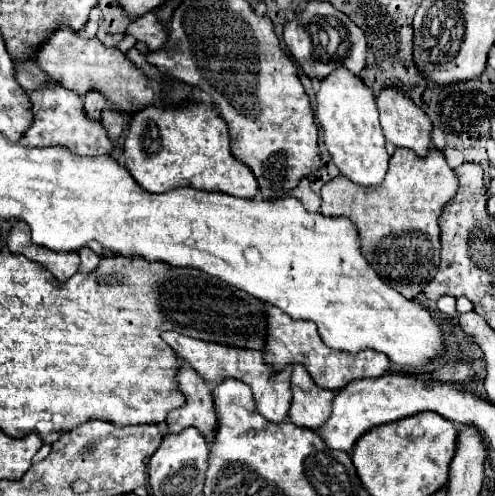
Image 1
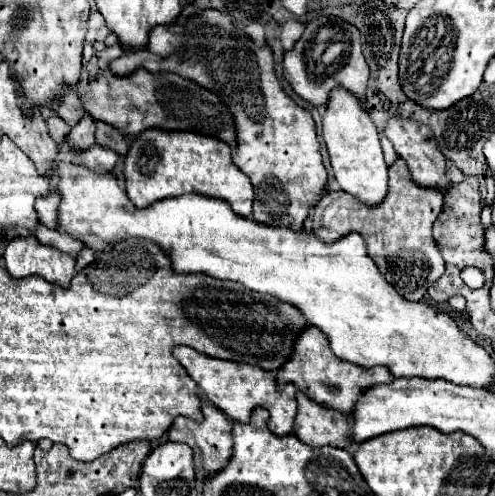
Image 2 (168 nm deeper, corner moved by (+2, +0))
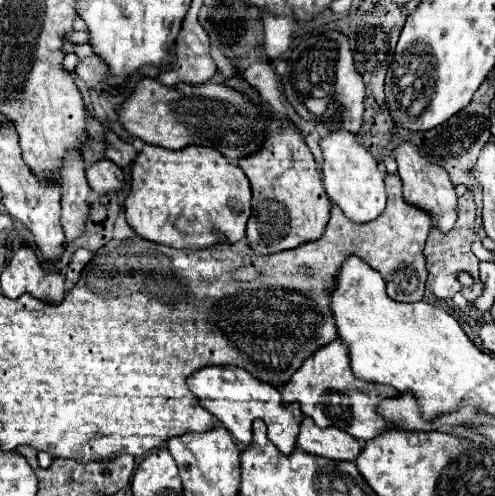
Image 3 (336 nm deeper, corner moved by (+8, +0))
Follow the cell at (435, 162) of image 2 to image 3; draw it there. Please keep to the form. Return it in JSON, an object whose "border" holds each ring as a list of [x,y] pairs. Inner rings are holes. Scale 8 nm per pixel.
{"border":[[[400,142],[394,148],[392,154],[398,162],[398,174],[404,182],[404,198],[408,204],[418,206],[426,212],[430,212],[436,218],[436,224],[442,232],[452,230],[454,222],[456,222],[456,192],[454,192],[454,184],[448,178],[448,172],[432,162],[428,162],[422,154],[420,148],[412,142]]]}

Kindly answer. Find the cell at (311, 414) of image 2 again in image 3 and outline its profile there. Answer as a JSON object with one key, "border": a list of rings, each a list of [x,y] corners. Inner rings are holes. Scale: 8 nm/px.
{"border":[[[304,416],[298,434],[298,448],[332,460],[356,460],[362,444],[340,428],[318,428],[308,416]]]}

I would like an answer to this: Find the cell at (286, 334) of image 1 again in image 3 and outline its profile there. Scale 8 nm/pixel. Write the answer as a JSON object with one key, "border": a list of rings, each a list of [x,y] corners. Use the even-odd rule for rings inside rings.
{"border":[[[340,338],[328,342],[328,346],[322,346],[320,350],[314,350],[314,354],[310,354],[308,360],[304,360],[300,370],[296,370],[296,376],[292,376],[286,384],[280,386],[282,400],[286,404],[298,402],[304,416],[310,416],[316,426],[320,428],[336,426],[360,440],[370,440],[388,428],[390,422],[380,418],[376,408],[378,408],[378,400],[384,398],[384,392],[390,394],[392,390],[394,388],[390,386],[358,380],[350,368],[348,348]]]}

